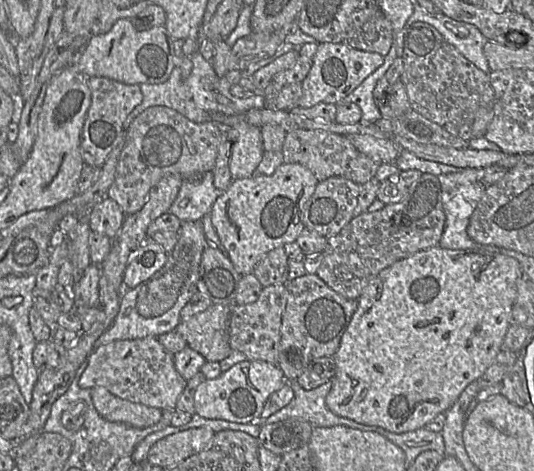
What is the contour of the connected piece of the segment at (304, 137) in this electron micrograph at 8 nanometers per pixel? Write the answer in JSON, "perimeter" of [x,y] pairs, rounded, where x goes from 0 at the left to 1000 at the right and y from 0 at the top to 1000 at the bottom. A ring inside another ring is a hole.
{"perimeter":[[[556,274],[536,285],[528,316],[532,346],[556,346],[577,357],[596,380],[597,386],[610,382],[616,376],[635,374],[657,382],[672,393],[680,393],[702,376],[702,369],[712,355],[712,346],[699,342],[687,329],[672,323],[655,301],[650,289],[612,280],[609,276],[569,276]]]}

